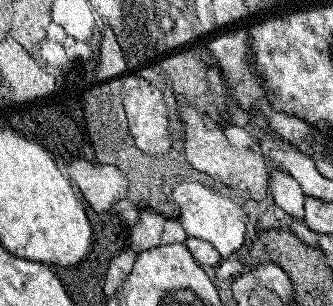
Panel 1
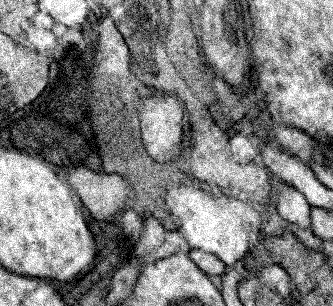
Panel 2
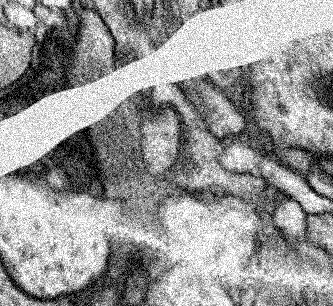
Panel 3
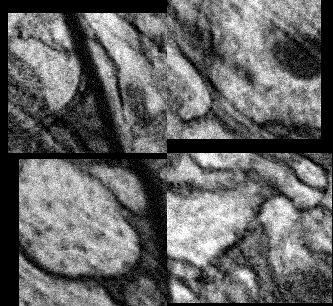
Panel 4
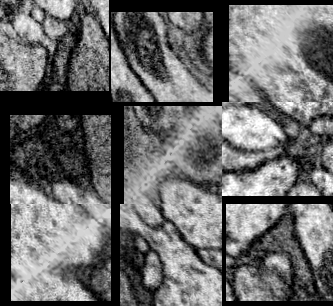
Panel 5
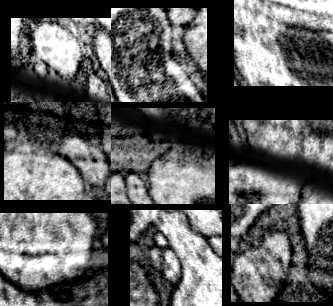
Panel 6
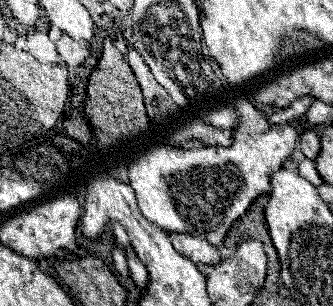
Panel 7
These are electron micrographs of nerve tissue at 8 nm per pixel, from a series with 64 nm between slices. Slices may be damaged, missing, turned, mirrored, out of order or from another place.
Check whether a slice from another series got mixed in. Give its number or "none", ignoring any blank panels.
none

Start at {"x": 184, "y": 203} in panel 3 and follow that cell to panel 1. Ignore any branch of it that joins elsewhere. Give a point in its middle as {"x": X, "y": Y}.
{"x": 207, "y": 215}

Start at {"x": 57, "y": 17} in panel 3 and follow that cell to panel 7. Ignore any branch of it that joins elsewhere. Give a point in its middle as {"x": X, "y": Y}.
{"x": 73, "y": 54}

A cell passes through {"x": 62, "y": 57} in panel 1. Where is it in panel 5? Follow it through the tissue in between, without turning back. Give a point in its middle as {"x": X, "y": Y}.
{"x": 28, "y": 29}

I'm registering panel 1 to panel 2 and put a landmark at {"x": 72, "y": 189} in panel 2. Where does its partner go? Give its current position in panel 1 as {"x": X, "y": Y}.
{"x": 71, "y": 180}

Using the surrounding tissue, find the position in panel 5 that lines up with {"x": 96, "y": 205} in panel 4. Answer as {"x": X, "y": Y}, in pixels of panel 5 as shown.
{"x": 60, "y": 210}

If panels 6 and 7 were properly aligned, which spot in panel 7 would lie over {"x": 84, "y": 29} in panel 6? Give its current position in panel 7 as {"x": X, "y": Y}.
{"x": 98, "y": 4}

